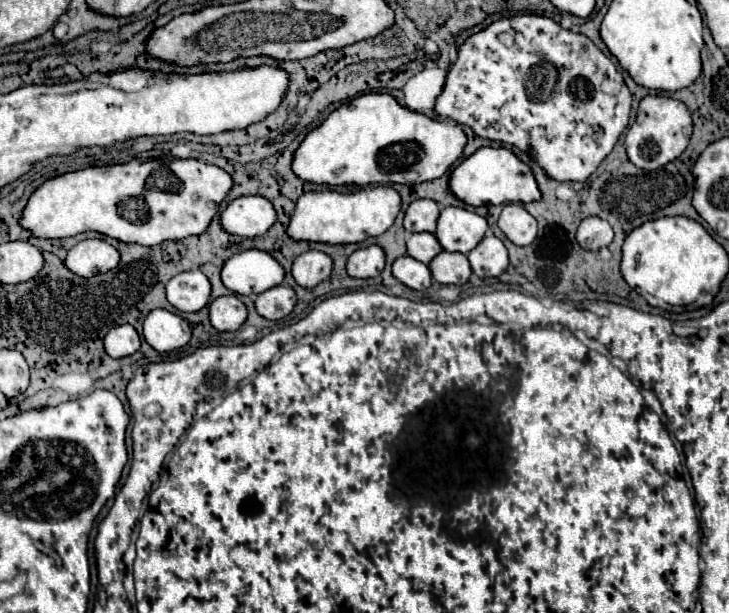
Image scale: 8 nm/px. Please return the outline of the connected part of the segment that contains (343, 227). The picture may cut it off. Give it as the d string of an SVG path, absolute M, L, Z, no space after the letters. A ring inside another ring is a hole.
M373 186L351 194L341 194L335 190L307 192L297 200L297 208L289 218L289 228L285 232L289 232L293 240L323 244L357 244L387 232L395 222L399 210L401 198L391 186Z

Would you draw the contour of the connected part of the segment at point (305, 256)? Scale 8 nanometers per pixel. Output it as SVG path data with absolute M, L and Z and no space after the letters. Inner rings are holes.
M317 250L303 252L293 262L291 272L293 272L293 278L297 280L299 286L311 290L319 282L329 278L329 274L331 274L331 258L327 254L323 254L323 252L317 252Z

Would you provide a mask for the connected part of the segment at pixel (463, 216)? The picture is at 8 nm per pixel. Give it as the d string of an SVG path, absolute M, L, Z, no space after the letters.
M449 206L437 220L437 240L447 252L469 254L485 236L487 220L471 210Z

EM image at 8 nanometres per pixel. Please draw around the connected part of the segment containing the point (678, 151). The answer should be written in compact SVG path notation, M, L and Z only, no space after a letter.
M645 96L639 104L635 122L625 134L627 156L643 170L657 170L685 152L691 138L691 128L691 112L681 100L667 96Z

